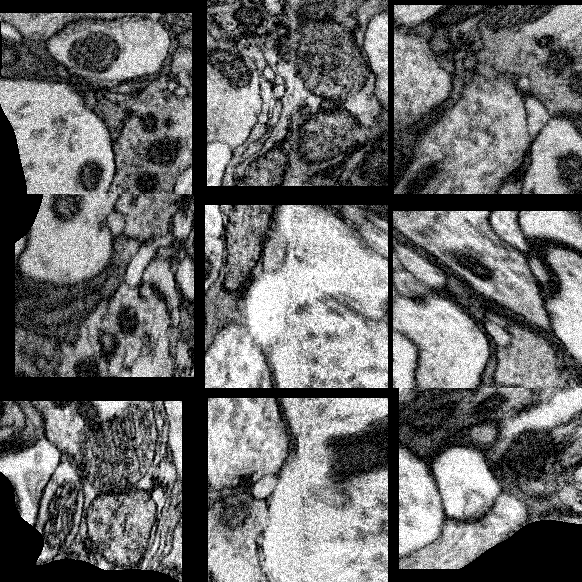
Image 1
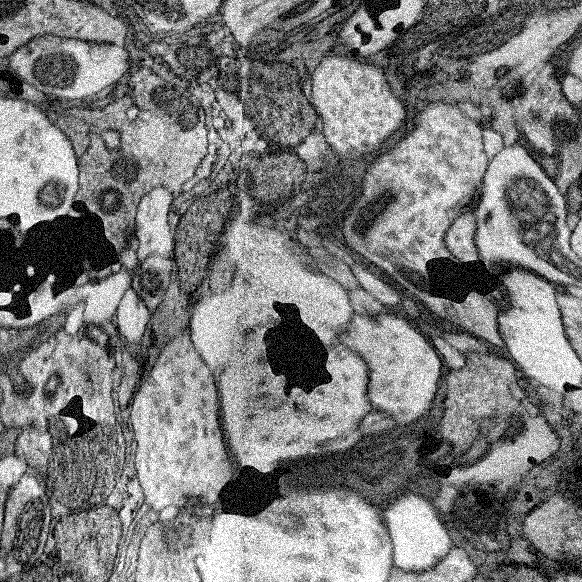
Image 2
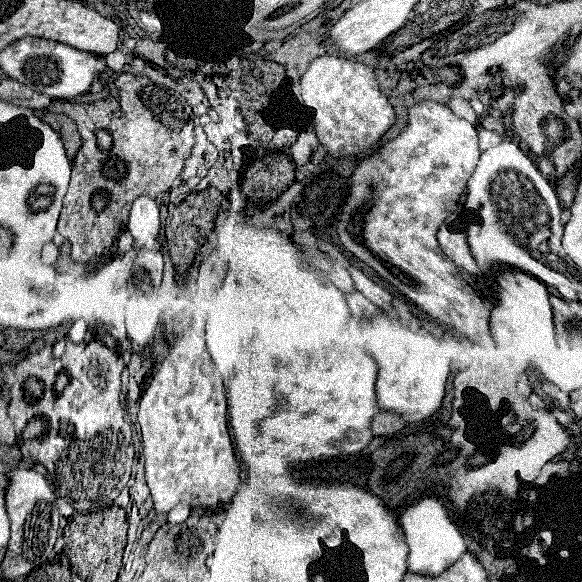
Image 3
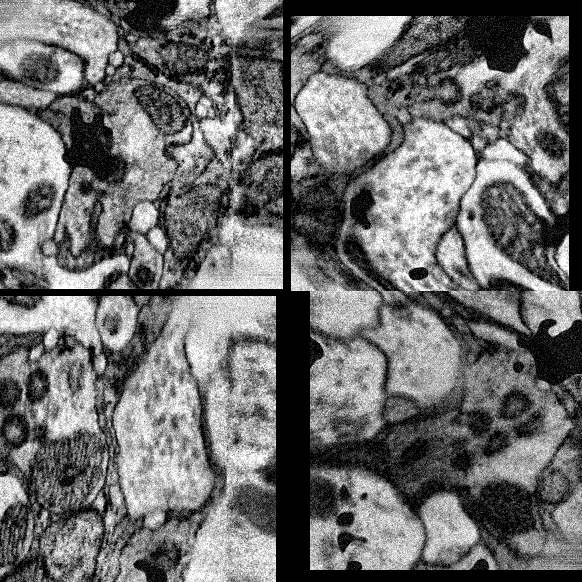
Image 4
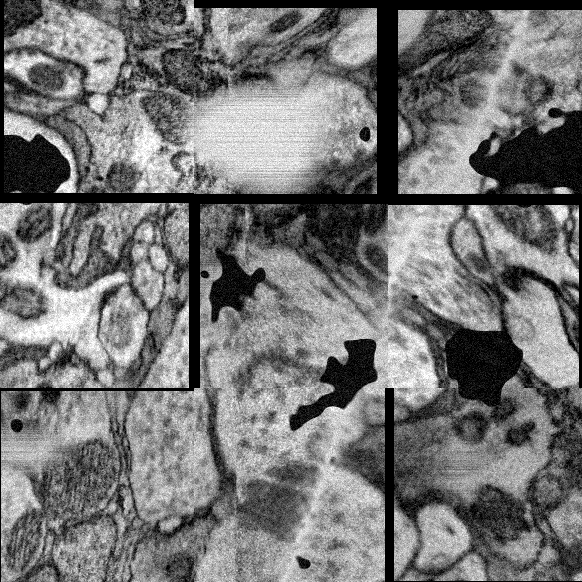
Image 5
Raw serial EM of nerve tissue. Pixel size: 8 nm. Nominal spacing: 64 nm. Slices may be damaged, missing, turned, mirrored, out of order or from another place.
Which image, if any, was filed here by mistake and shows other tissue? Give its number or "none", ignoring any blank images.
none

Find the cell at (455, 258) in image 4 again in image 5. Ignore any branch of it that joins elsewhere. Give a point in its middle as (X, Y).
(467, 242)

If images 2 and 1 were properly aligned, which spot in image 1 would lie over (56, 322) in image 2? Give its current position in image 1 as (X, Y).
(113, 282)

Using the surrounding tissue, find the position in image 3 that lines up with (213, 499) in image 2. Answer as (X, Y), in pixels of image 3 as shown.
(222, 500)

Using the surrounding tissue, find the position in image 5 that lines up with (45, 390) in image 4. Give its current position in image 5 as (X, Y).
(57, 395)

